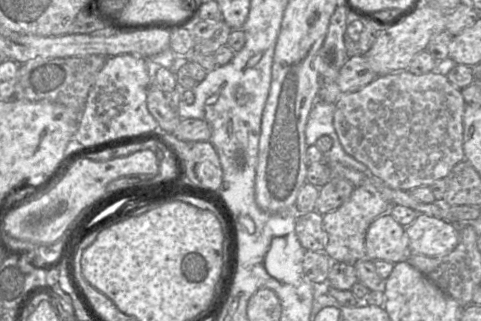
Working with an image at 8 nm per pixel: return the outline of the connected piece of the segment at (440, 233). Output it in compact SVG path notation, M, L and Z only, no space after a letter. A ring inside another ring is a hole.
M418 213L416 219L405 227L410 254L441 257L449 254L460 240L456 224Z

